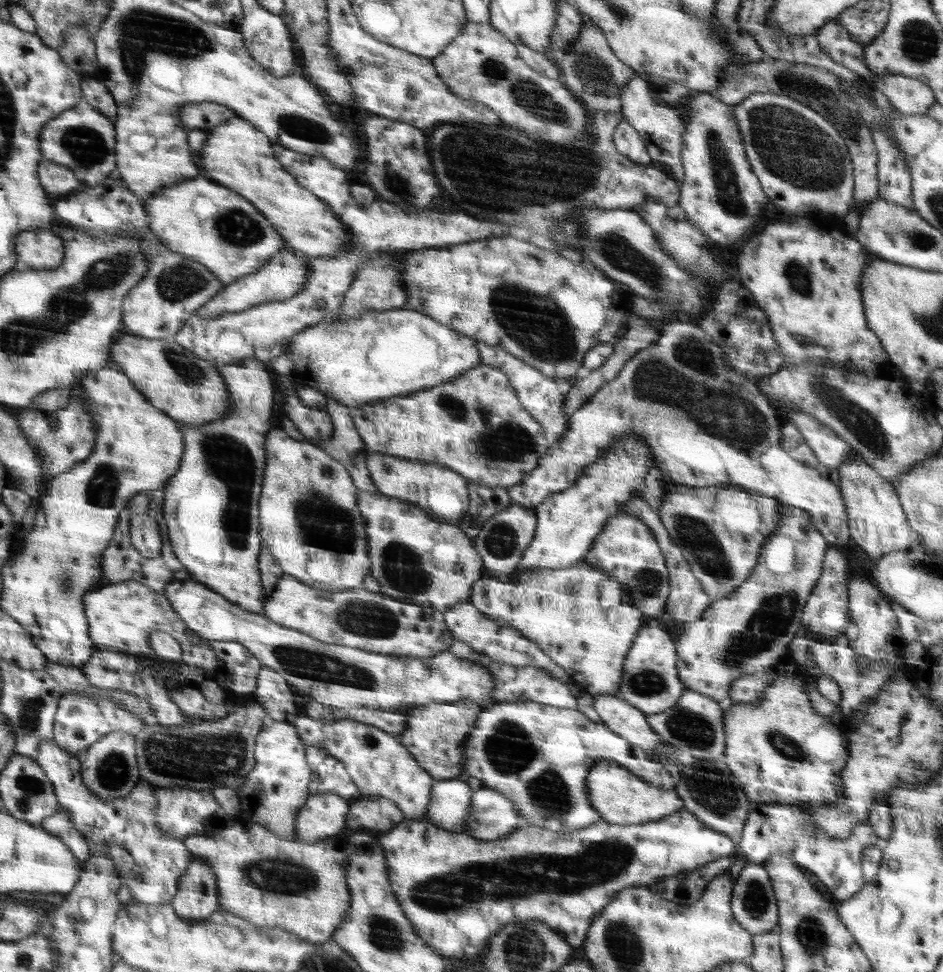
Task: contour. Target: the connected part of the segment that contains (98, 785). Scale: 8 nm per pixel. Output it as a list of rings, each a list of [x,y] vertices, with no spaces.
[[[117,732],[106,734],[100,741],[88,748],[81,757],[82,782],[100,800],[114,800],[130,794],[140,782],[137,764],[136,738],[134,734]]]

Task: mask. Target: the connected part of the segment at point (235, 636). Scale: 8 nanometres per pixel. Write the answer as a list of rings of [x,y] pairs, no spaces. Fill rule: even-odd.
[[[184,579],[181,581],[174,581],[165,586],[163,593],[166,598],[173,605],[173,609],[177,611],[180,617],[184,620],[186,627],[192,630],[200,639],[206,641],[236,641],[245,646],[264,666],[269,666],[272,670],[275,670],[289,685],[298,688],[298,690],[304,690],[306,694],[310,694],[316,702],[322,702],[322,704],[328,704],[328,706],[336,706],[336,708],[356,708],[356,706],[366,706],[366,708],[382,709],[382,710],[406,710],[412,706],[432,704],[433,702],[446,703],[469,700],[470,702],[477,702],[480,706],[484,706],[487,702],[490,704],[497,704],[491,702],[491,694],[493,694],[493,682],[495,678],[482,666],[470,659],[458,658],[449,648],[443,650],[437,655],[430,658],[411,657],[411,656],[386,656],[386,654],[372,654],[367,650],[360,650],[351,646],[342,646],[339,644],[328,644],[322,642],[320,639],[314,639],[308,634],[303,634],[301,631],[290,629],[289,627],[279,626],[277,623],[271,622],[265,617],[265,615],[256,614],[254,611],[247,611],[236,603],[230,602],[227,598],[224,598],[221,594],[214,592],[210,587],[205,584],[198,583],[194,579]]]

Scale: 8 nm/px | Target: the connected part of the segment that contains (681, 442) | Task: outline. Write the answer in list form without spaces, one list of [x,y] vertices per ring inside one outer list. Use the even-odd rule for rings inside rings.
[[[681,319],[674,320],[661,324],[661,331],[659,337],[656,339],[652,346],[637,352],[630,360],[627,360],[622,367],[622,370],[613,378],[608,384],[595,392],[592,398],[584,403],[578,410],[574,411],[569,416],[569,429],[565,430],[565,435],[558,437],[554,444],[550,446],[549,452],[541,458],[540,464],[528,477],[525,478],[517,486],[506,488],[506,494],[510,498],[511,504],[520,504],[524,508],[533,509],[538,505],[542,505],[542,502],[547,501],[556,493],[560,493],[564,490],[570,489],[577,480],[580,480],[585,474],[585,469],[590,465],[594,465],[595,462],[607,454],[611,448],[613,448],[613,442],[621,440],[621,436],[629,434],[629,432],[635,432],[639,434],[641,438],[645,438],[646,444],[649,446],[649,451],[653,454],[653,461],[655,466],[661,470],[664,476],[667,476],[673,482],[679,485],[685,485],[686,487],[738,487],[746,488],[747,490],[754,490],[757,494],[764,494],[766,497],[777,499],[778,501],[794,506],[798,509],[804,510],[810,516],[810,523],[814,524],[814,527],[818,528],[818,532],[825,536],[825,539],[833,545],[846,544],[852,536],[849,532],[849,514],[846,510],[846,502],[844,496],[842,496],[841,478],[838,471],[835,468],[830,468],[825,464],[819,463],[816,467],[808,466],[793,456],[784,449],[782,446],[782,424],[783,421],[779,419],[778,414],[774,410],[767,399],[767,396],[759,389],[755,380],[746,378],[744,375],[733,371],[725,363],[725,352],[721,350],[719,344],[709,335],[706,331],[703,331],[698,325],[694,324],[692,320]]]

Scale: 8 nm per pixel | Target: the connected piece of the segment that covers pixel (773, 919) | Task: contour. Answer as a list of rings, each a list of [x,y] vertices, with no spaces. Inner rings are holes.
[[[747,862],[733,884],[734,918],[752,935],[772,931],[778,924],[777,897],[763,864]]]

